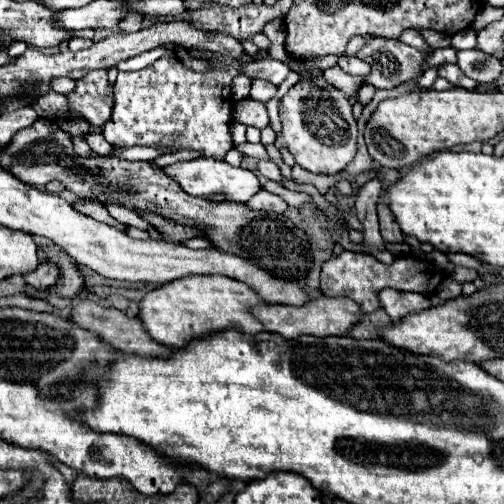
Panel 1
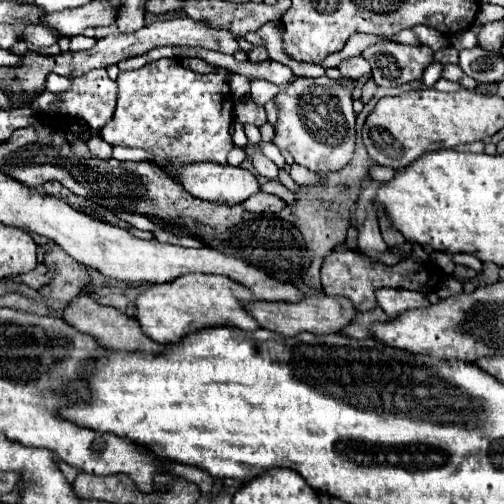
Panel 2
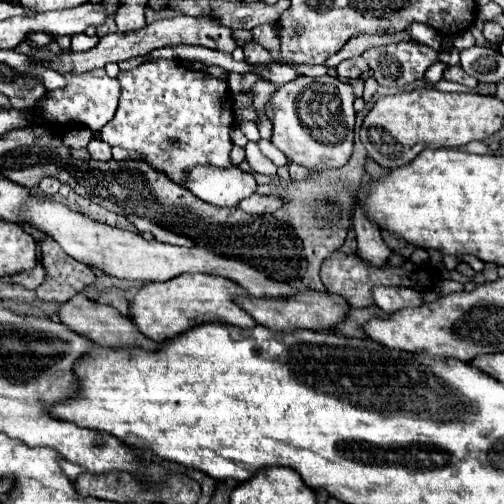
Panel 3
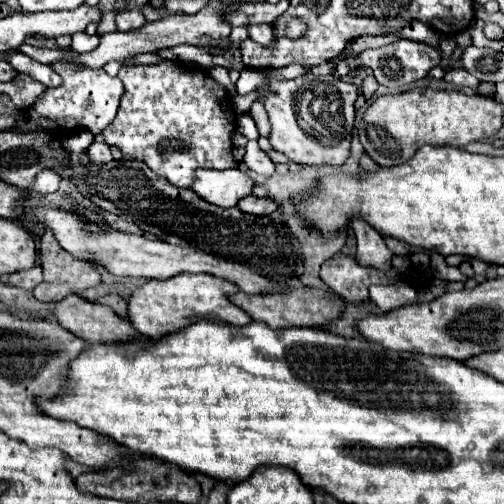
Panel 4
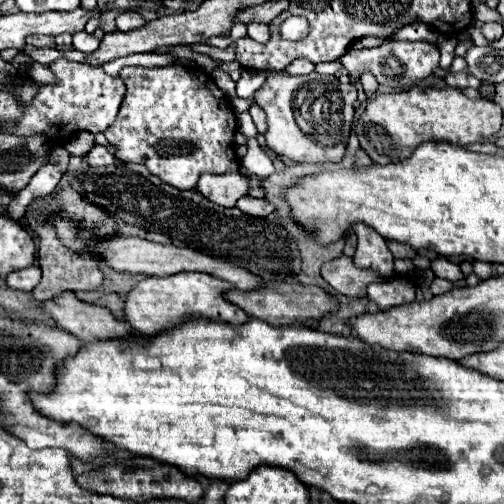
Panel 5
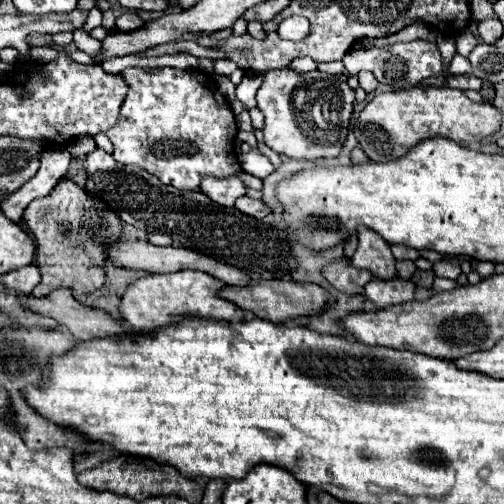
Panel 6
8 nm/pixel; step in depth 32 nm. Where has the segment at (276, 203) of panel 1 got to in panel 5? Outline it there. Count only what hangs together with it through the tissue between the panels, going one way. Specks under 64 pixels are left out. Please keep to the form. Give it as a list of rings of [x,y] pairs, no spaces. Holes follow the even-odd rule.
[[[244,196],[238,200],[236,204],[244,214],[250,214],[250,216],[258,216],[258,218],[264,218],[268,216],[270,212],[274,212],[274,206],[266,200],[258,200],[258,198],[252,198],[252,196]]]

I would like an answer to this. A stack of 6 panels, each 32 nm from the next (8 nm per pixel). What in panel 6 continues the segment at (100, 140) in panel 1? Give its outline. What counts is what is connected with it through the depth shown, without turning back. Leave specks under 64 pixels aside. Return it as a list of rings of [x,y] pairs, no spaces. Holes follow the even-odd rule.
[[[96,148],[86,156],[86,172],[94,174],[96,170],[110,170],[116,166],[116,160],[112,154],[104,152],[102,148]]]

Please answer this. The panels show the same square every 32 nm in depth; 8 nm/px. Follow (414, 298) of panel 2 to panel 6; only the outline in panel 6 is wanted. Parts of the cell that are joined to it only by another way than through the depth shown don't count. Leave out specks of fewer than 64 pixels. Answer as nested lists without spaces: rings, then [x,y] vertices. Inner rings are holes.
[[[372,280],[366,284],[364,296],[376,304],[376,308],[388,308],[400,302],[414,300],[414,284],[410,280]]]

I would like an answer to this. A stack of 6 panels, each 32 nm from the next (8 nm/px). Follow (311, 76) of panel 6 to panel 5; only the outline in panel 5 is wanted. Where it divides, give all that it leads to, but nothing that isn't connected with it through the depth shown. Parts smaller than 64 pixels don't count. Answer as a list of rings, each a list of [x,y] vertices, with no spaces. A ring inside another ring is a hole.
[[[268,72],[264,86],[256,92],[256,102],[268,116],[268,148],[288,156],[294,162],[340,162],[346,154],[352,120],[356,86],[342,82],[338,76],[310,72],[306,76],[286,76]]]

